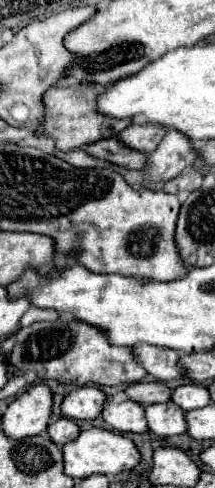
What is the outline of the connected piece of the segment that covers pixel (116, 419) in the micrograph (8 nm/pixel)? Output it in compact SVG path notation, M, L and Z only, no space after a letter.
M135 401L105 403L101 417L121 433L145 433L149 429L145 421L145 407Z

